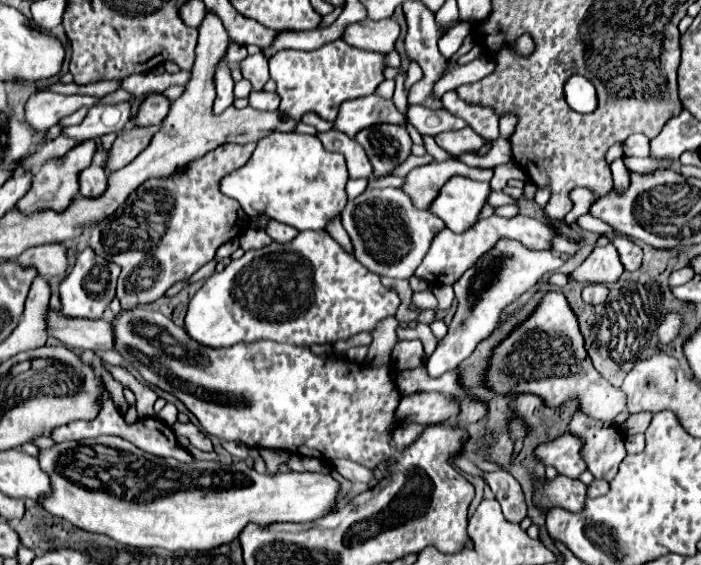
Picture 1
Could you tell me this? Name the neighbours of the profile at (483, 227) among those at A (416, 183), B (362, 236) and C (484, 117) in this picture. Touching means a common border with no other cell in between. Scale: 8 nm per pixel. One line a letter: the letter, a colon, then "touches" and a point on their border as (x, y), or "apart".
A: apart
B: touches (427, 250)
C: apart

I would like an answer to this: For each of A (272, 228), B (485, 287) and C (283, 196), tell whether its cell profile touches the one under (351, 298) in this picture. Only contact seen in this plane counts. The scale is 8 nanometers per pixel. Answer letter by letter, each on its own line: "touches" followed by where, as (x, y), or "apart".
A: touches (285, 241)
B: apart
C: touches (312, 230)

